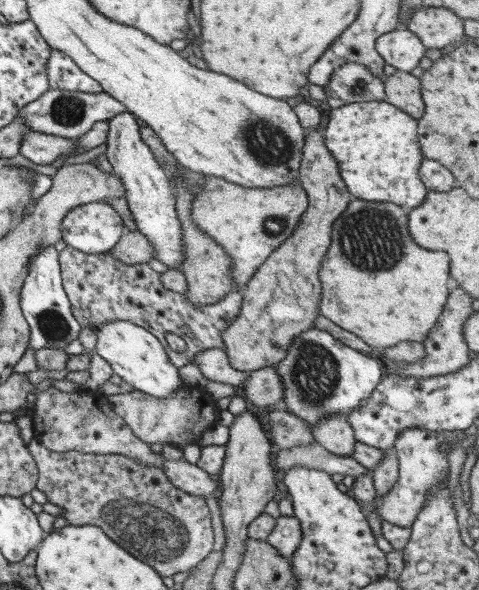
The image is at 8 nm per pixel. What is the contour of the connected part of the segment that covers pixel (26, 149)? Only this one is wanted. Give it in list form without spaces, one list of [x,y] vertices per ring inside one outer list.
[[[27,130],[27,132],[23,134],[21,142],[19,142],[19,155],[21,155],[21,157],[25,157],[25,159],[29,159],[29,161],[37,165],[49,165],[58,157],[65,158],[68,155],[78,153],[78,150],[75,149],[75,146],[77,146],[76,138],[65,139],[55,135],[45,135],[43,133]]]

